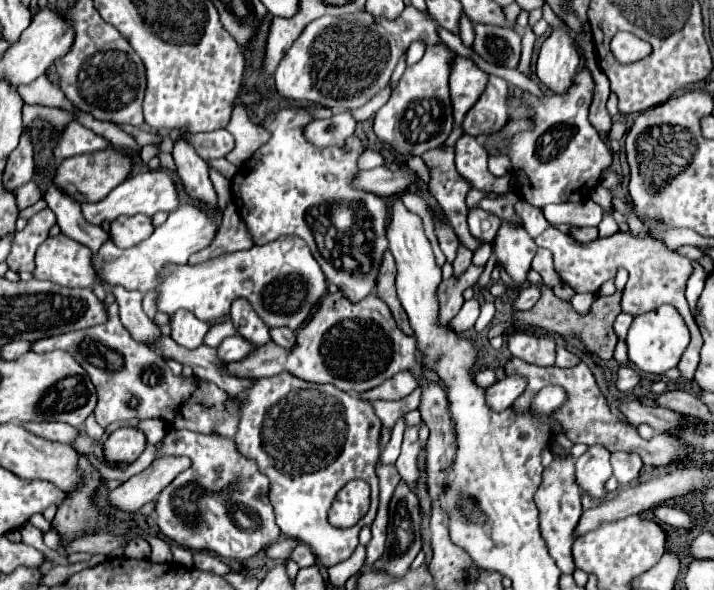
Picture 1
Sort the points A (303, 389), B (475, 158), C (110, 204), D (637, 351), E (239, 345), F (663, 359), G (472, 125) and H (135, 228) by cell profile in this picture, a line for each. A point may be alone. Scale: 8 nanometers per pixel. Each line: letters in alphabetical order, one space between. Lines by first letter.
A
B
C
D F
E
G
H

